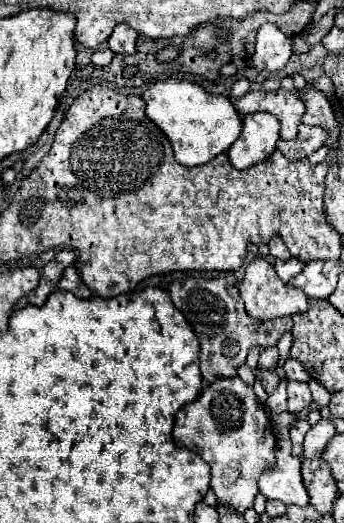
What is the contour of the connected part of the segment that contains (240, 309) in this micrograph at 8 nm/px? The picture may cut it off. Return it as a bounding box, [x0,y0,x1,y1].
[184,274,292,384]

